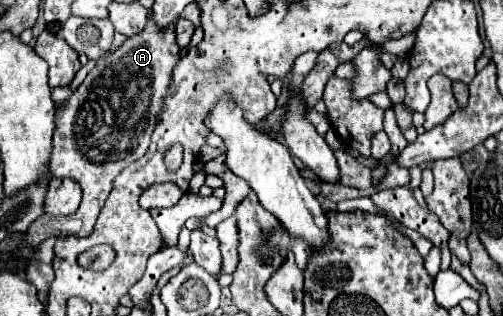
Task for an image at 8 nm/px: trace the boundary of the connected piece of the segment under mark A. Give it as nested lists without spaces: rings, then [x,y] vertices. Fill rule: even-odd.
[[[148,16],[148,24],[142,32],[126,38],[118,50],[96,62],[86,80],[70,98],[66,98],[66,106],[56,104],[56,132],[50,170],[54,178],[75,178],[84,190],[76,216],[52,218],[42,214],[30,226],[26,234],[26,242],[30,246],[38,246],[42,240],[56,234],[88,236],[94,230],[98,212],[110,194],[112,180],[124,166],[128,166],[128,162],[142,158],[150,144],[156,114],[162,110],[162,98],[168,92],[178,52],[180,48],[174,42],[174,26],[156,30],[154,20]]]

